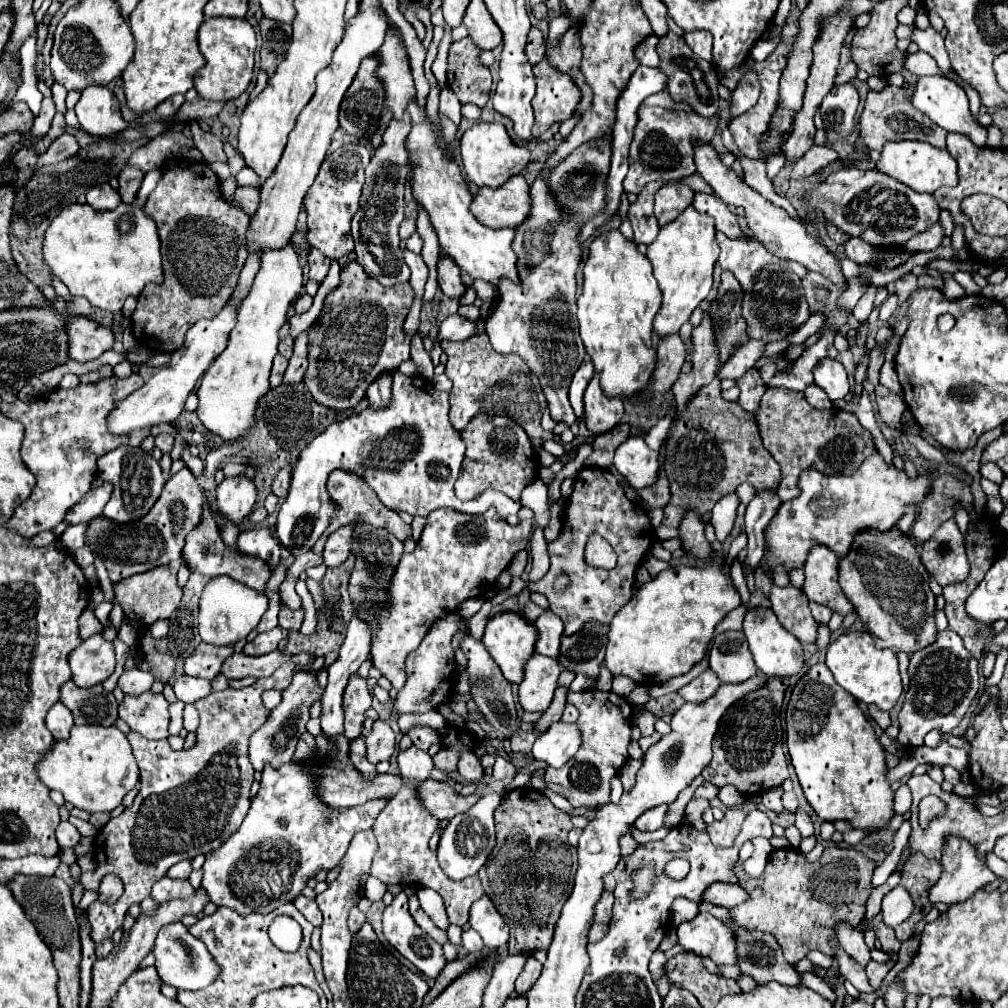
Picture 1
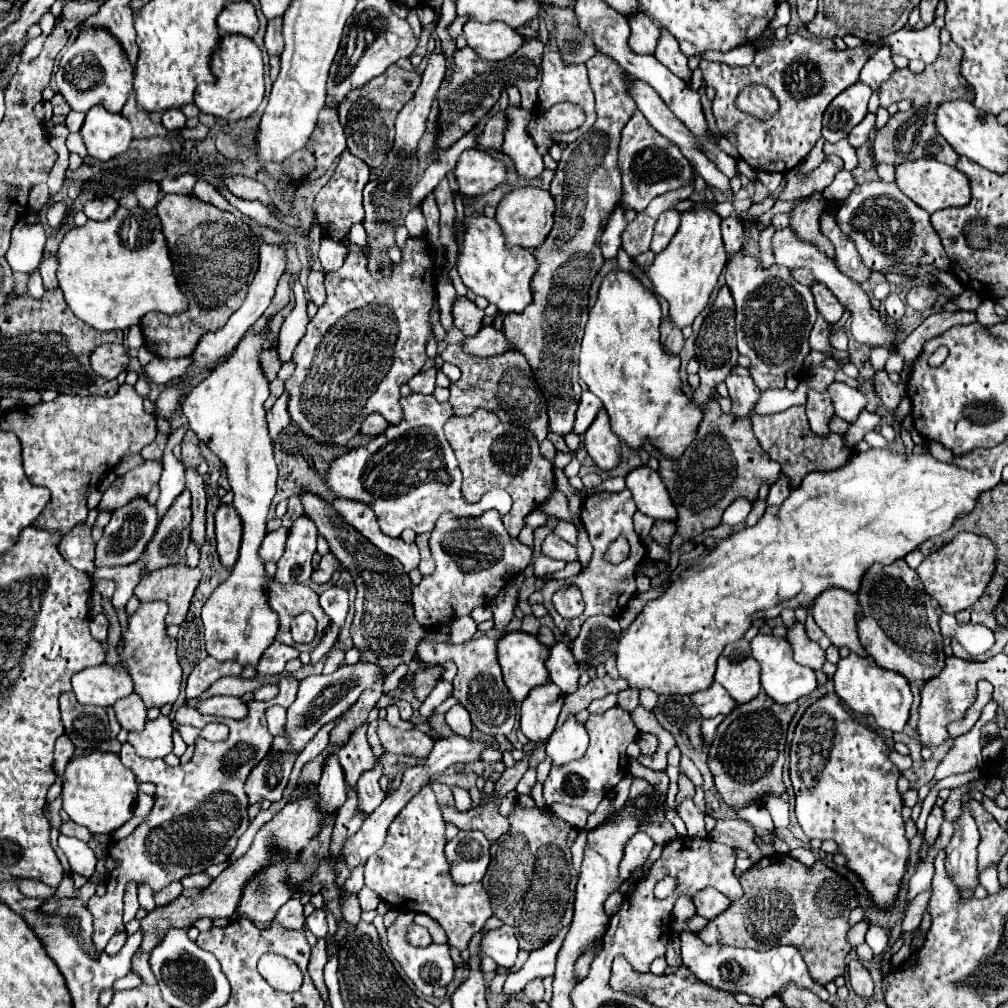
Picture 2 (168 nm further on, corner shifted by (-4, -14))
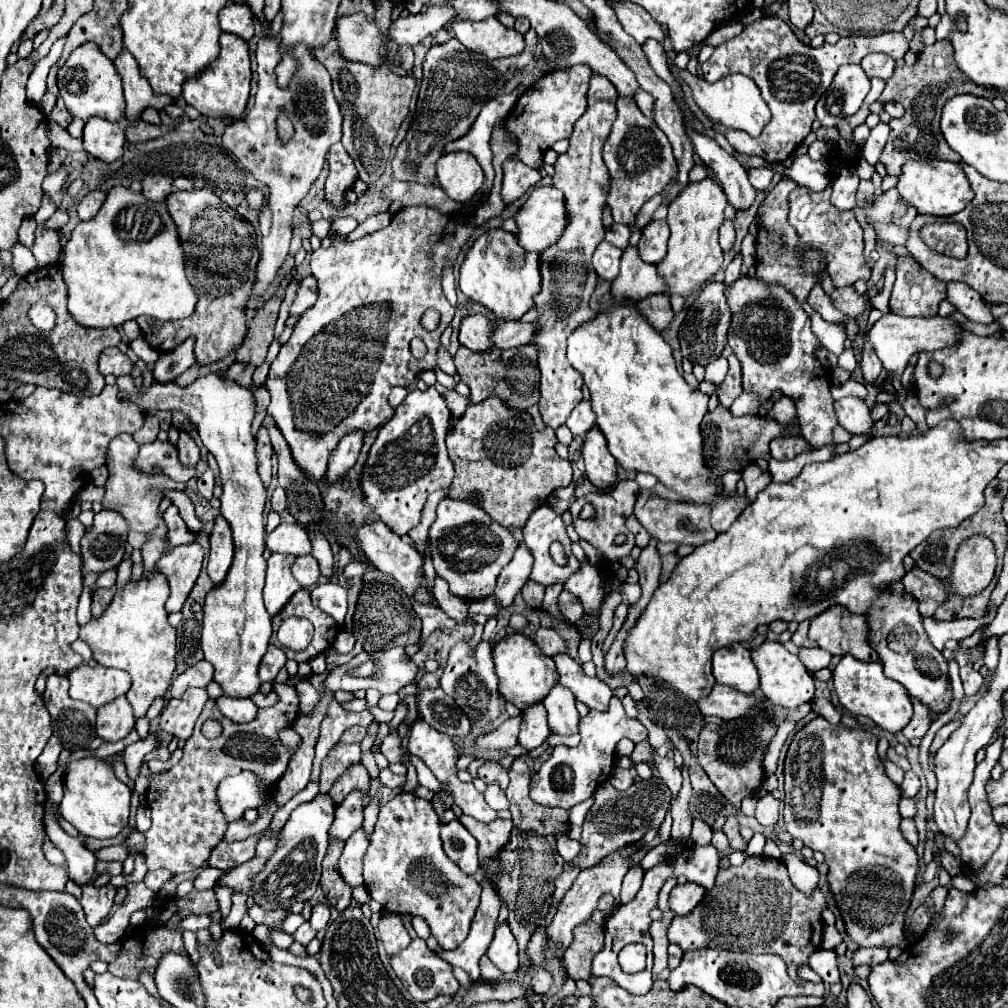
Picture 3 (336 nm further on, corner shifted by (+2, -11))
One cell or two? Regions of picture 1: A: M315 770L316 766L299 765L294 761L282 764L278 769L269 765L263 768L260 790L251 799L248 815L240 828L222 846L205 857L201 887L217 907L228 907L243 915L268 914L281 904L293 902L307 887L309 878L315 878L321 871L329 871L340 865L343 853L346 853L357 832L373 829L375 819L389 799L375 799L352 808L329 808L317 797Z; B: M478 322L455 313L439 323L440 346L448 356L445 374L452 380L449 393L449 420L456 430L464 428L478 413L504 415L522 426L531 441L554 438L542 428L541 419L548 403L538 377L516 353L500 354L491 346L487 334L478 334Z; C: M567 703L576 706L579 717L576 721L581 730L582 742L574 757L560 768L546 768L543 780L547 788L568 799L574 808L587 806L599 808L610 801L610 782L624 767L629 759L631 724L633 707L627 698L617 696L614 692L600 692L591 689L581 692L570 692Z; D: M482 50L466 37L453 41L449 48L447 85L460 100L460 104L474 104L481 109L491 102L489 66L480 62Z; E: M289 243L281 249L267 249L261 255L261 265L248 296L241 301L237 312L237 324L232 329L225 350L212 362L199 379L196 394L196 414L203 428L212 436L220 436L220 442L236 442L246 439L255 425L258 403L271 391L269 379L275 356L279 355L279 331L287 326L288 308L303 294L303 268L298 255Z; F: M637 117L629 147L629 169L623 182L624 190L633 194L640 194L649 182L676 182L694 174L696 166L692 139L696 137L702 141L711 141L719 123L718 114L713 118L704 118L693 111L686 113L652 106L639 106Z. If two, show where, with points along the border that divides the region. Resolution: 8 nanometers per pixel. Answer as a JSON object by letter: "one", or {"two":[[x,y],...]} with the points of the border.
{"A":"one","B":{"two":[[477,333],[461,340],[440,341]]},"C":"one","D":"one","E":"one","F":"one"}

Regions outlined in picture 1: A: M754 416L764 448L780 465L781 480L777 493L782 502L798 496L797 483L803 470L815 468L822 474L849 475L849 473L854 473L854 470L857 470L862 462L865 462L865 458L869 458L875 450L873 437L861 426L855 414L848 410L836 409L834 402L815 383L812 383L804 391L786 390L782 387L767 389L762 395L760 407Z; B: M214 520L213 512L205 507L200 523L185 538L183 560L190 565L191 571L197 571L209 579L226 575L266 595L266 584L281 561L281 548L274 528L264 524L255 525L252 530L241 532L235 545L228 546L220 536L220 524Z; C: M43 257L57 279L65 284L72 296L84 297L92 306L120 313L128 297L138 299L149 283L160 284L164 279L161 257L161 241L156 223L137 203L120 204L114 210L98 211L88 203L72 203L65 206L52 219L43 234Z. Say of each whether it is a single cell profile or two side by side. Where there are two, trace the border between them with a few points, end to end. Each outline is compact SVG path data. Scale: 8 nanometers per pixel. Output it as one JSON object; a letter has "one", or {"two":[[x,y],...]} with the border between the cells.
{"A":{"two":[[804,391],[805,399],[816,408],[834,408]]},"B":{"two":[[236,544],[242,552],[250,556],[257,556],[273,568]]},"C":"one"}

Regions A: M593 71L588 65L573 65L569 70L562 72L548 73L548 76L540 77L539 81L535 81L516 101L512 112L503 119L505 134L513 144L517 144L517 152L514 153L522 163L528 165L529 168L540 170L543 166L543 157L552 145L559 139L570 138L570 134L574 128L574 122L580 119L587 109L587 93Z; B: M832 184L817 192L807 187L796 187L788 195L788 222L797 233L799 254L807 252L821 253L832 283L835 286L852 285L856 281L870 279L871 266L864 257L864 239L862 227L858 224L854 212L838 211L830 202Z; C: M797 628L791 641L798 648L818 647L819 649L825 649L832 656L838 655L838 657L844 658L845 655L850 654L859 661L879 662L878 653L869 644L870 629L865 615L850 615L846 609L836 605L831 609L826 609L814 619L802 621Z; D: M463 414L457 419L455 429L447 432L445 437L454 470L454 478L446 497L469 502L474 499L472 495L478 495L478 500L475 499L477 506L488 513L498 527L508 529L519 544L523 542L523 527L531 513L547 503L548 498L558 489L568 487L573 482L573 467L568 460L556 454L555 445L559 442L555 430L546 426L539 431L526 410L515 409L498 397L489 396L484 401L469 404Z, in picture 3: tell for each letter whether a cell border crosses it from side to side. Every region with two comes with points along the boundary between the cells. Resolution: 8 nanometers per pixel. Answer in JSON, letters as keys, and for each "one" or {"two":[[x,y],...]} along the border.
{"A":"one","B":"one","C":{"two":[[811,620],[807,635],[817,646]]},"D":"one"}

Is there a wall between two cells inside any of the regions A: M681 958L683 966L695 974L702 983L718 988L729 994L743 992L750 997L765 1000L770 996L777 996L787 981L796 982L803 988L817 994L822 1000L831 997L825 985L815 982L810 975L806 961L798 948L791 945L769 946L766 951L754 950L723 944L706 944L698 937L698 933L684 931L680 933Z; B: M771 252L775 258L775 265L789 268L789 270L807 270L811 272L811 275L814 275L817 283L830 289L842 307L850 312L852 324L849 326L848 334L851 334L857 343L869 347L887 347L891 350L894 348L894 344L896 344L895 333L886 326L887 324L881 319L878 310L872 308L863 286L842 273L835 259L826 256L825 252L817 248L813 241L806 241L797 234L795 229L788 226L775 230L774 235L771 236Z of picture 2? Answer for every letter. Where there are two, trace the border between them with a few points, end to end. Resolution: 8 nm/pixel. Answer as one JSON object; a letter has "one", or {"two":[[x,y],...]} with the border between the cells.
{"A":"one","B":"one"}

